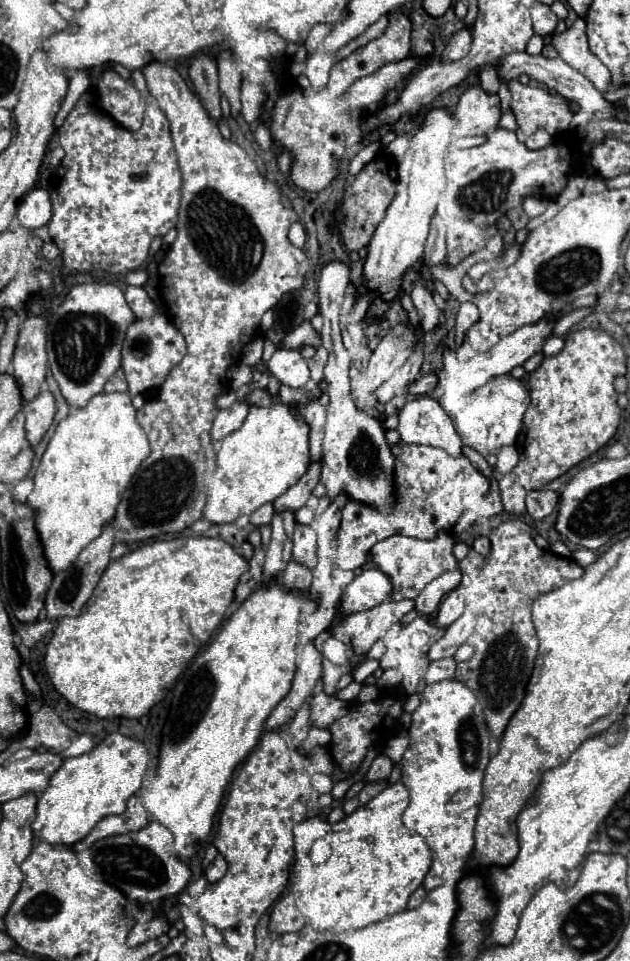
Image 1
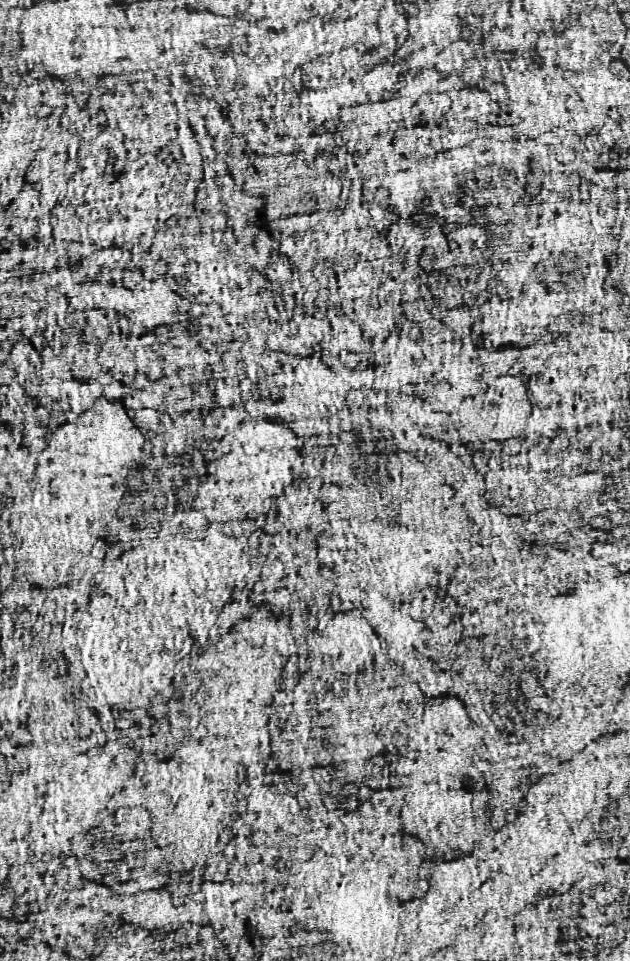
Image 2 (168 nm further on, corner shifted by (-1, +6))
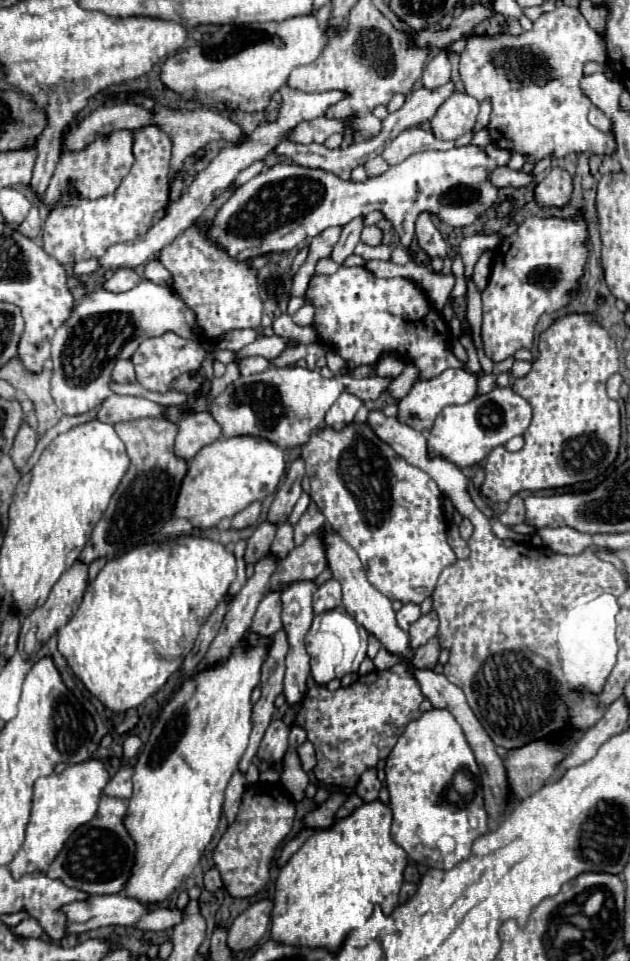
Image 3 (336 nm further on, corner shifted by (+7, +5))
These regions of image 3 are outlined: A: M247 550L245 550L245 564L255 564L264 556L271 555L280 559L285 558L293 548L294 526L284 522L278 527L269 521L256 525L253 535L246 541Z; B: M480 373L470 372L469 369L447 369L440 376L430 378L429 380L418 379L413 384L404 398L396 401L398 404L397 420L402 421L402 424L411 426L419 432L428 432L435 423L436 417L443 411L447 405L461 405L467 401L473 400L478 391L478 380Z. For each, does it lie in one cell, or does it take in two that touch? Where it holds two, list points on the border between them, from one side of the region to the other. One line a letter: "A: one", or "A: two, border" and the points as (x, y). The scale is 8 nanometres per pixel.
A: two, border (278, 527), (270, 543), (270, 554)
B: one

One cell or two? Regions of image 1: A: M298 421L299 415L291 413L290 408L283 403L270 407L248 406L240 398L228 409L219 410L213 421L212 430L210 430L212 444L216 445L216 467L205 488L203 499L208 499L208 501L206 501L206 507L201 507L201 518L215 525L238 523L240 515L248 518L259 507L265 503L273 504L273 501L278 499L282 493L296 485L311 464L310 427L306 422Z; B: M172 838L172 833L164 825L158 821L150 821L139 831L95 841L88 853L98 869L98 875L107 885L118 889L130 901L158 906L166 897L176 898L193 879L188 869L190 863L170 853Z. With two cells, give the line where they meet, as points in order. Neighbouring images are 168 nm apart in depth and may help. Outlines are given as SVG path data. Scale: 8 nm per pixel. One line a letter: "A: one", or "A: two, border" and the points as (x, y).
A: two, border (249, 406), (243, 423), (227, 434), (216, 445)
B: one

